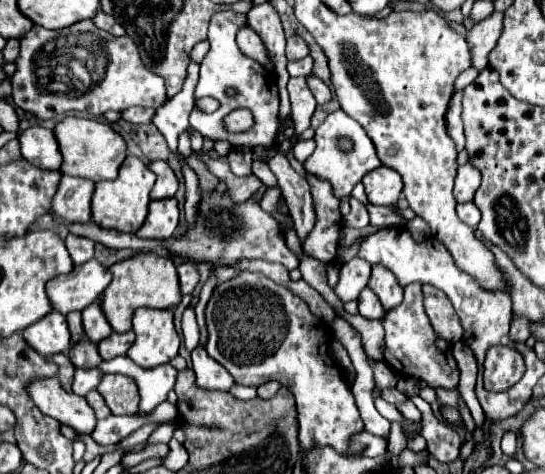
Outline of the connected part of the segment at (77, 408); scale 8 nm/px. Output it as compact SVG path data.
M37 377L25 383L25 391L41 413L57 419L63 425L71 425L75 431L89 435L95 429L95 413L85 401L75 393L67 393L57 377Z

